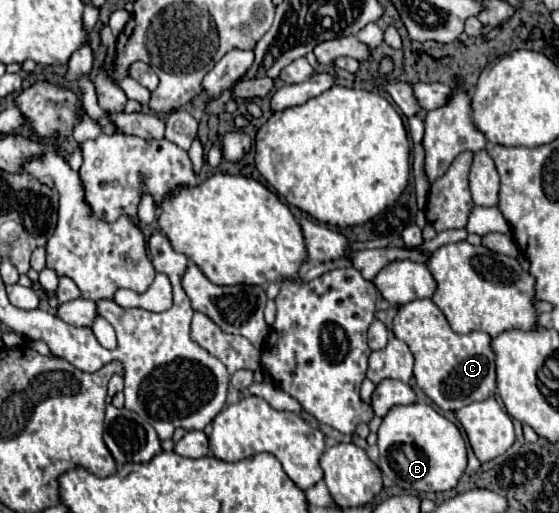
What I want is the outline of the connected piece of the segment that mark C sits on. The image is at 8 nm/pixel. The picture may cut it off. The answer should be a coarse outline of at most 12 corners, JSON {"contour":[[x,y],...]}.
{"contour":[[432,300],[398,308],[392,332],[418,388],[442,410],[496,390],[492,338],[456,334]]}

